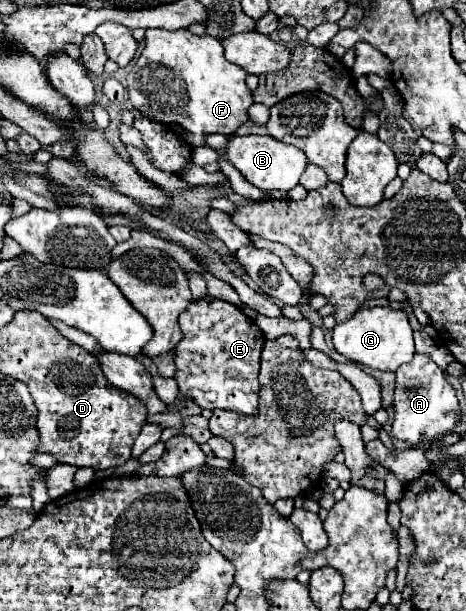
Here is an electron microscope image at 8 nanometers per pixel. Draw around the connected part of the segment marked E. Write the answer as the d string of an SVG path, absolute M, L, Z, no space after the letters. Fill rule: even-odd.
M204 296L200 300L194 300L186 312L178 318L182 340L178 342L174 354L176 374L174 380L178 384L178 390L184 398L194 400L196 406L202 410L230 410L238 414L256 414L258 412L258 370L260 370L260 352L264 346L264 334L262 330L234 304L226 300L218 300L212 296Z

